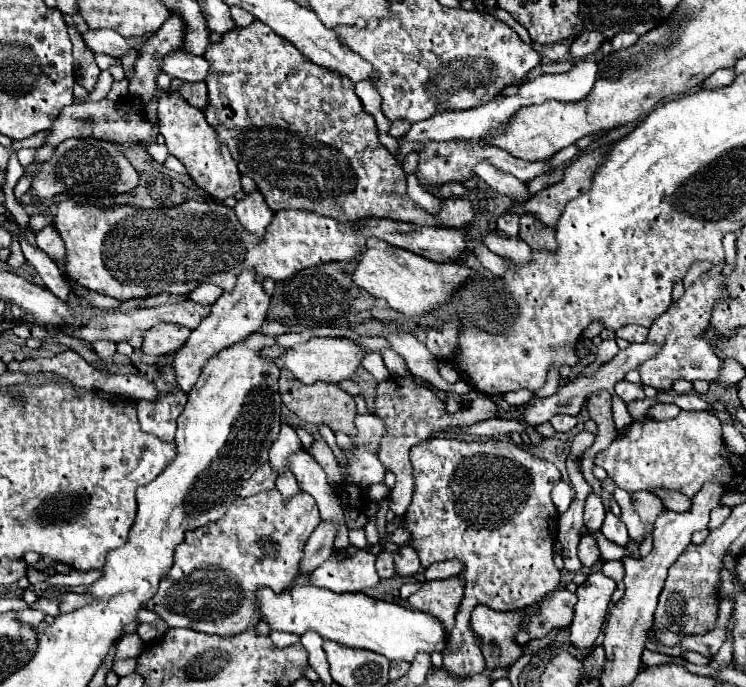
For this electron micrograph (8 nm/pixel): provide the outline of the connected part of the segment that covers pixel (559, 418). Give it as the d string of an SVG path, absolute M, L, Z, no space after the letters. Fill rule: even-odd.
M554 415L554 419L550 419L550 425L556 429L556 431L562 431L562 433L568 433L576 427L578 419L576 417L570 417L570 415Z

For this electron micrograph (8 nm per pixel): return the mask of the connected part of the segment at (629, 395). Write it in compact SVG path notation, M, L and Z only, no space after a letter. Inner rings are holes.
M620 381L616 385L616 395L624 401L624 405L644 399L644 387L640 383L628 383L628 381Z

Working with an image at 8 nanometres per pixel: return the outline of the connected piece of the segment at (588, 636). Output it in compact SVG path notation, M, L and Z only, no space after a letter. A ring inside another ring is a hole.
M592 571L588 579L578 585L578 603L574 607L574 619L570 623L570 639L578 649L590 649L604 625L610 597L616 591L616 583L602 571Z

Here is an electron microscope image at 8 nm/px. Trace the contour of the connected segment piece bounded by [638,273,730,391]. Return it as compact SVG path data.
M704 273L702 277L698 277L692 285L688 285L684 289L680 299L672 301L672 305L650 327L646 341L656 343L660 347L660 351L638 367L642 385L650 385L658 391L668 391L674 385L674 381L678 381L678 379L714 381L718 377L722 361L716 357L712 343L704 335L710 325L710 315L714 311L714 303L724 301L724 299L730 299L728 287L726 287L726 275L724 273L718 273L718 275Z

